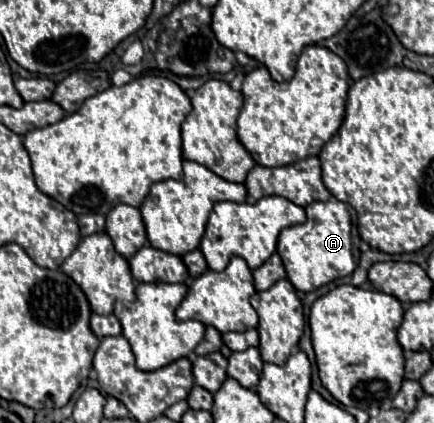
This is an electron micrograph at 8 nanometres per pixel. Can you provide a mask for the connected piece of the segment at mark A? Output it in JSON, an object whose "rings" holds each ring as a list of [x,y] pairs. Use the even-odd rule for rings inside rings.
{"rings":[[[331,197],[325,203],[313,203],[305,207],[307,221],[293,225],[281,231],[277,253],[283,259],[287,269],[287,279],[295,285],[297,291],[309,293],[321,285],[331,283],[333,279],[347,277],[355,271],[359,263],[359,245],[361,238],[356,227],[357,217],[352,207]]]}

